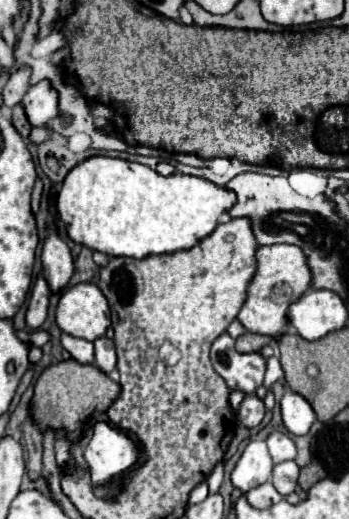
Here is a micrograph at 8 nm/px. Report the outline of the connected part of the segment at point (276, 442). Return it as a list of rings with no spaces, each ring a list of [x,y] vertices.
[[[271,432],[267,436],[267,446],[269,446],[271,458],[273,458],[275,464],[285,462],[285,460],[293,460],[295,454],[297,454],[293,440],[289,436],[281,434],[281,432]]]

